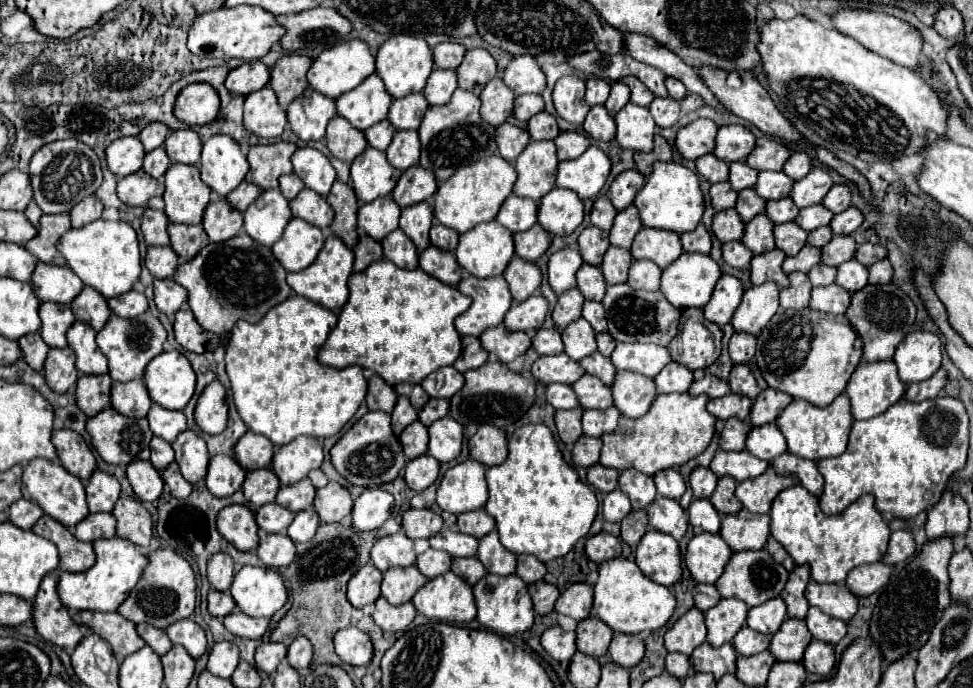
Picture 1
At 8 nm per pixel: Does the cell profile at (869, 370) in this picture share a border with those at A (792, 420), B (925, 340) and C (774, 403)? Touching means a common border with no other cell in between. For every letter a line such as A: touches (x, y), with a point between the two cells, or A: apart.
A: touches (849, 405)
B: touches (897, 373)
C: apart

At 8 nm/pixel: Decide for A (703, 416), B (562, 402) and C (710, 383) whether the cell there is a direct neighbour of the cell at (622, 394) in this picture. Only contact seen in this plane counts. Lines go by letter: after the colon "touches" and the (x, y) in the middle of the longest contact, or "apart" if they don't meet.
A: touches (643, 414)
B: apart
C: apart

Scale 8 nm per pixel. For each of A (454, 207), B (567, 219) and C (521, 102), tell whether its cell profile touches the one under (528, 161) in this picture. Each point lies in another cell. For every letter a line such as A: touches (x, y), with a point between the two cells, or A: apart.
A: touches (516, 176)
B: touches (546, 193)
C: apart

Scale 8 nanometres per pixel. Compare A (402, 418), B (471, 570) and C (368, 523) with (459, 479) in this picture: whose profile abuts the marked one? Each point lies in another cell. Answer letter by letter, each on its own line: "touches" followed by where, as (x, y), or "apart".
A: apart
B: apart
C: apart

